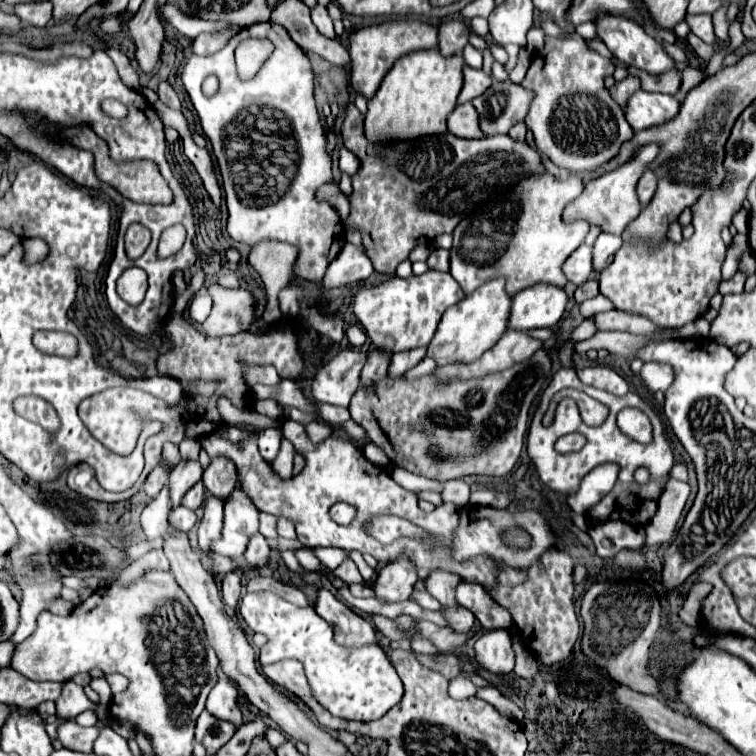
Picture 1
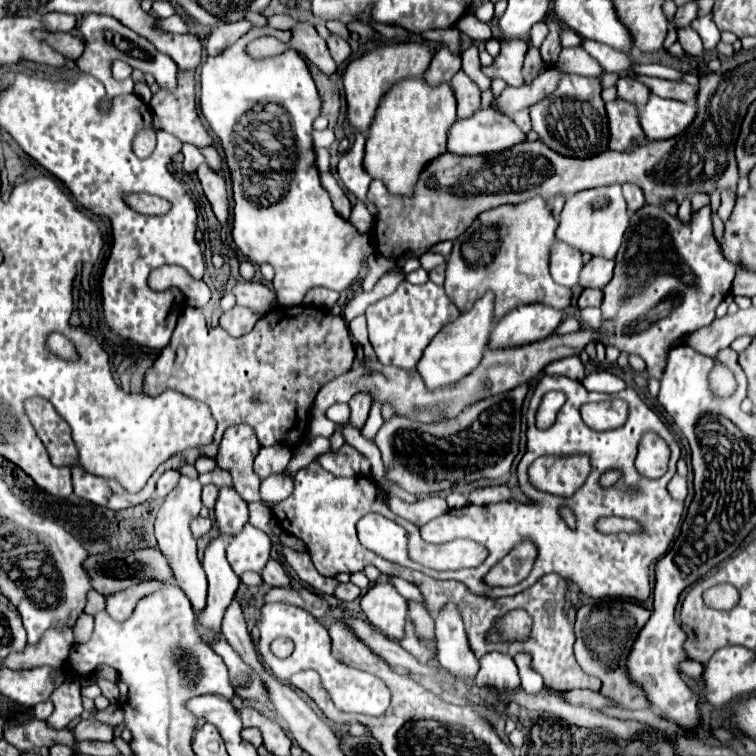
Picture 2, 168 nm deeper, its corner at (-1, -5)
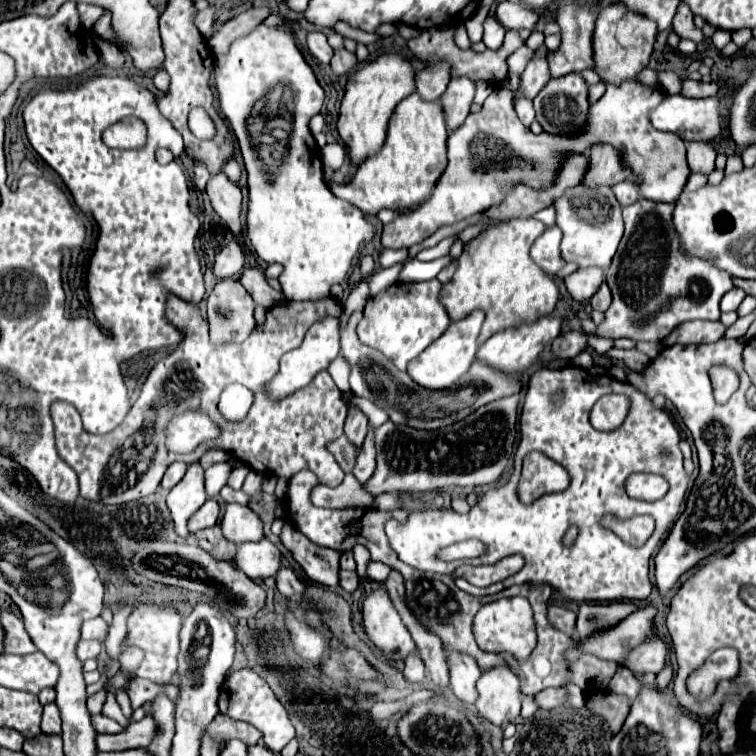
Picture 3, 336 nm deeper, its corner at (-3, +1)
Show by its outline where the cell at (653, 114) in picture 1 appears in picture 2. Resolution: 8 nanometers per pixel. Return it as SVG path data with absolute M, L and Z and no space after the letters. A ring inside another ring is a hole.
M650 96L648 104L640 112L640 126L648 140L674 138L690 126L696 112L696 104Z

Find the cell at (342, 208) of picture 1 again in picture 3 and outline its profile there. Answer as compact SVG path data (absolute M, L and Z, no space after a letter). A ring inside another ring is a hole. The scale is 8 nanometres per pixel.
M414 92L392 112L384 146L358 166L352 182L332 183L331 191L338 198L358 206L364 214L378 214L380 208L396 210L422 204L432 194L436 180L446 168L446 138L446 114L440 100L426 102Z

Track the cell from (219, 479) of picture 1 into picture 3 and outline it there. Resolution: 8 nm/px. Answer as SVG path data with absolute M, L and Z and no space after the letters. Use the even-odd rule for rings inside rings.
M226 504L226 512L222 516L220 526L224 536L234 544L260 540L264 536L260 518L250 510L250 506L244 504Z

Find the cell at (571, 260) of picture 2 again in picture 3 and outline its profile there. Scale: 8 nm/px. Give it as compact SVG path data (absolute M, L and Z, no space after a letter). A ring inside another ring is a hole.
M552 226L532 244L530 250L532 260L550 276L556 276L556 272L562 270L564 266L564 258L560 254L560 242L562 242L560 228Z

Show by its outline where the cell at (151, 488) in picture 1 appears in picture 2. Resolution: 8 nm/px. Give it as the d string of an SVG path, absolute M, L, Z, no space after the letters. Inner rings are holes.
M168 470L168 472L164 472L164 474L160 476L158 484L156 484L156 496L164 498L164 496L178 484L178 480L180 480L180 472L178 472L178 470Z

